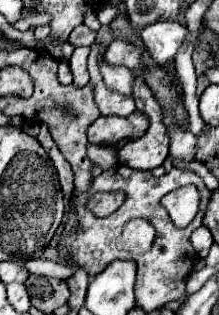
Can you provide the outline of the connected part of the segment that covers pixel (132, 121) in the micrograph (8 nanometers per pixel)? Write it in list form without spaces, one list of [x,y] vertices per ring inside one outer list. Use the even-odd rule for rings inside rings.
[[[140,111],[128,115],[128,117],[98,117],[90,129],[88,129],[88,141],[96,145],[114,145],[116,141],[128,139],[134,141],[142,137],[148,129],[148,117]]]

